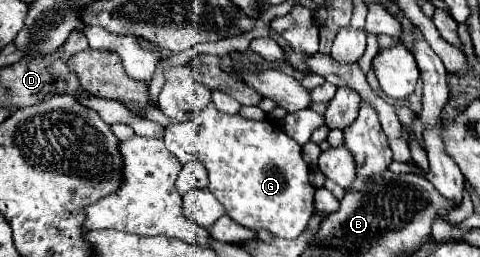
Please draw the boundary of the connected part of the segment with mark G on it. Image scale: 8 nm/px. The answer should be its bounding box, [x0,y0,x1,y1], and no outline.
[165,105,315,239]

